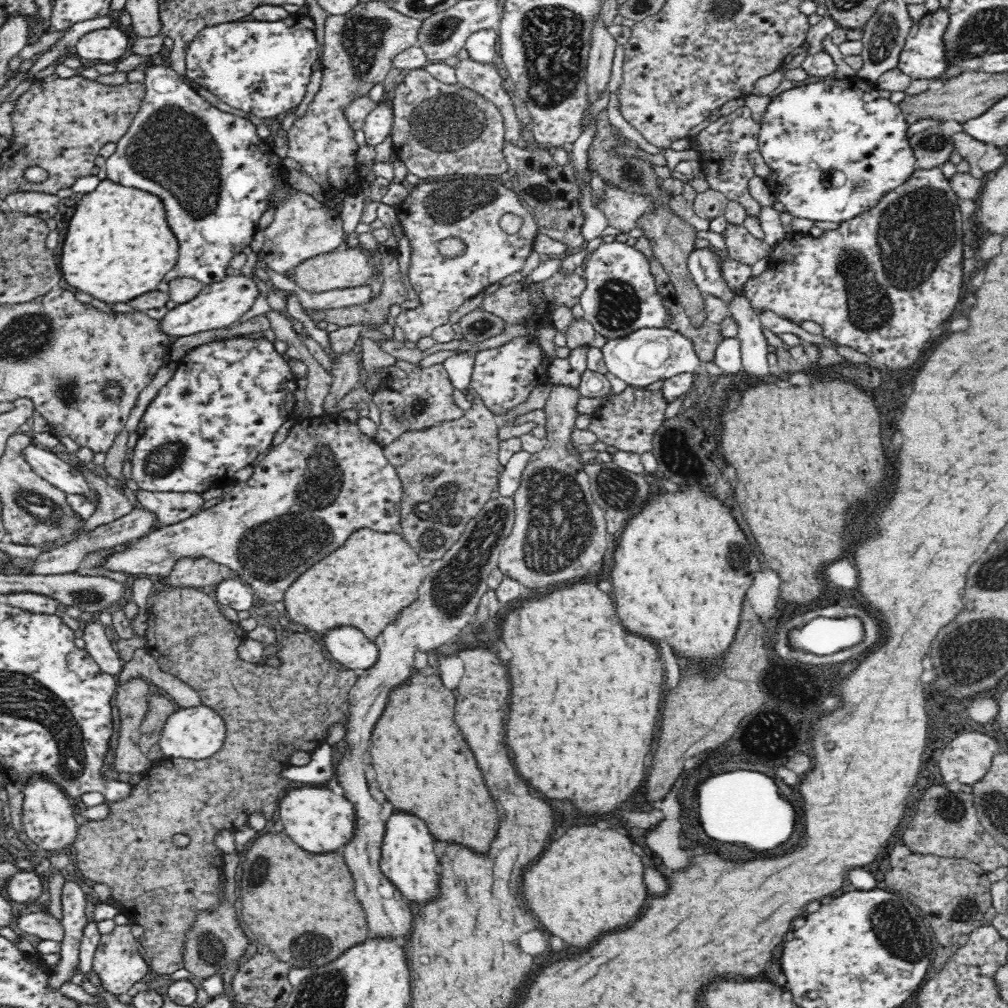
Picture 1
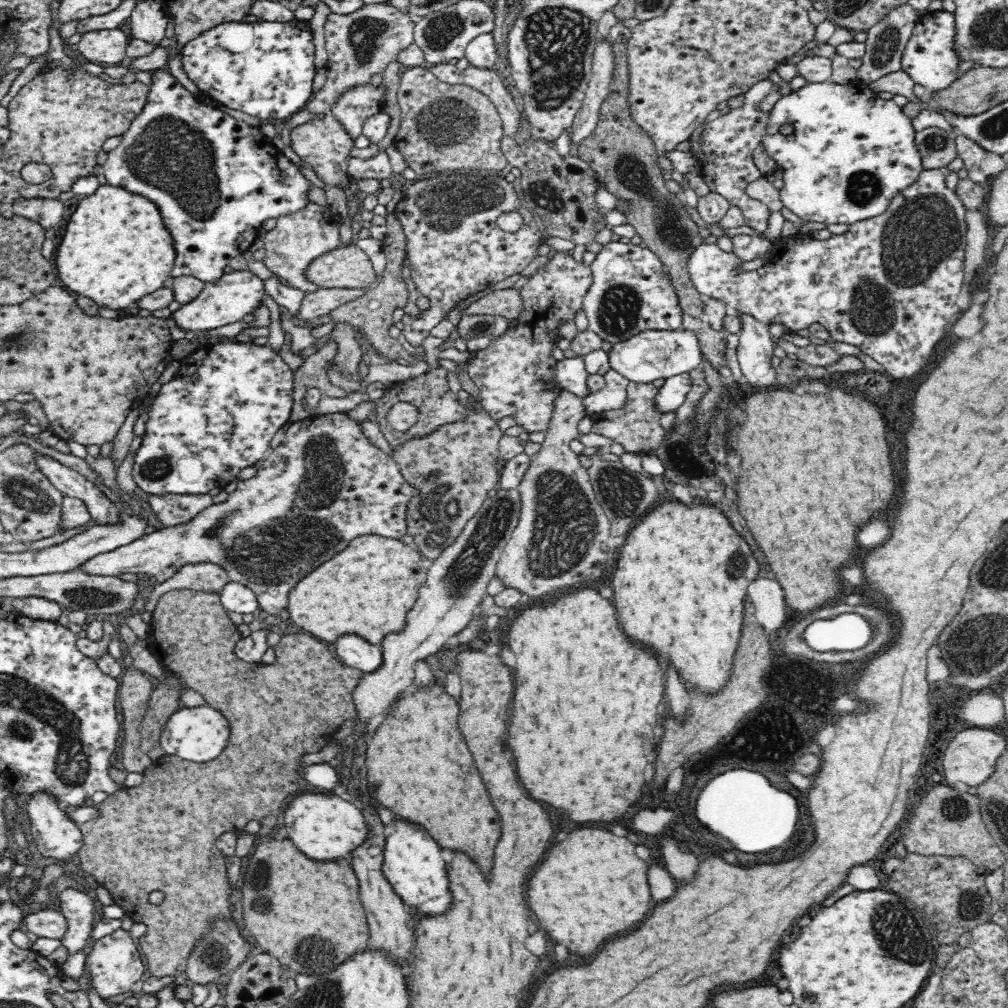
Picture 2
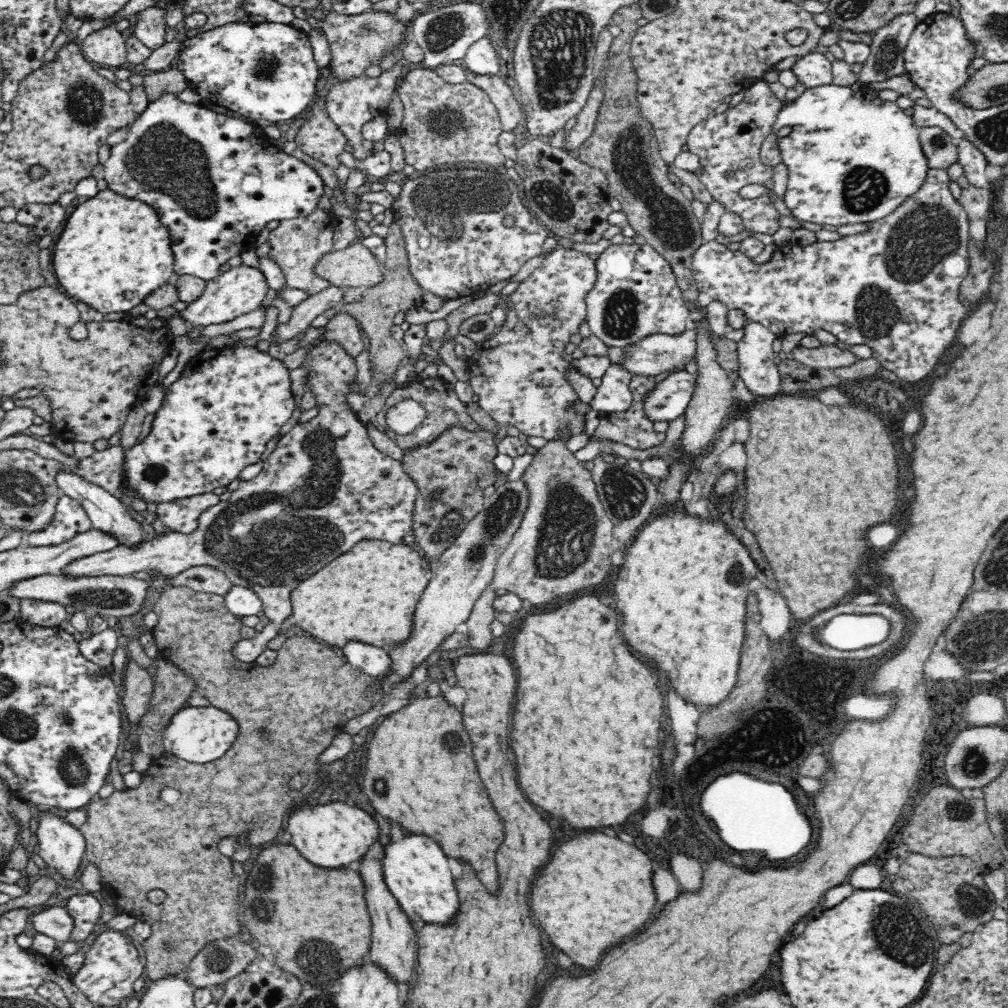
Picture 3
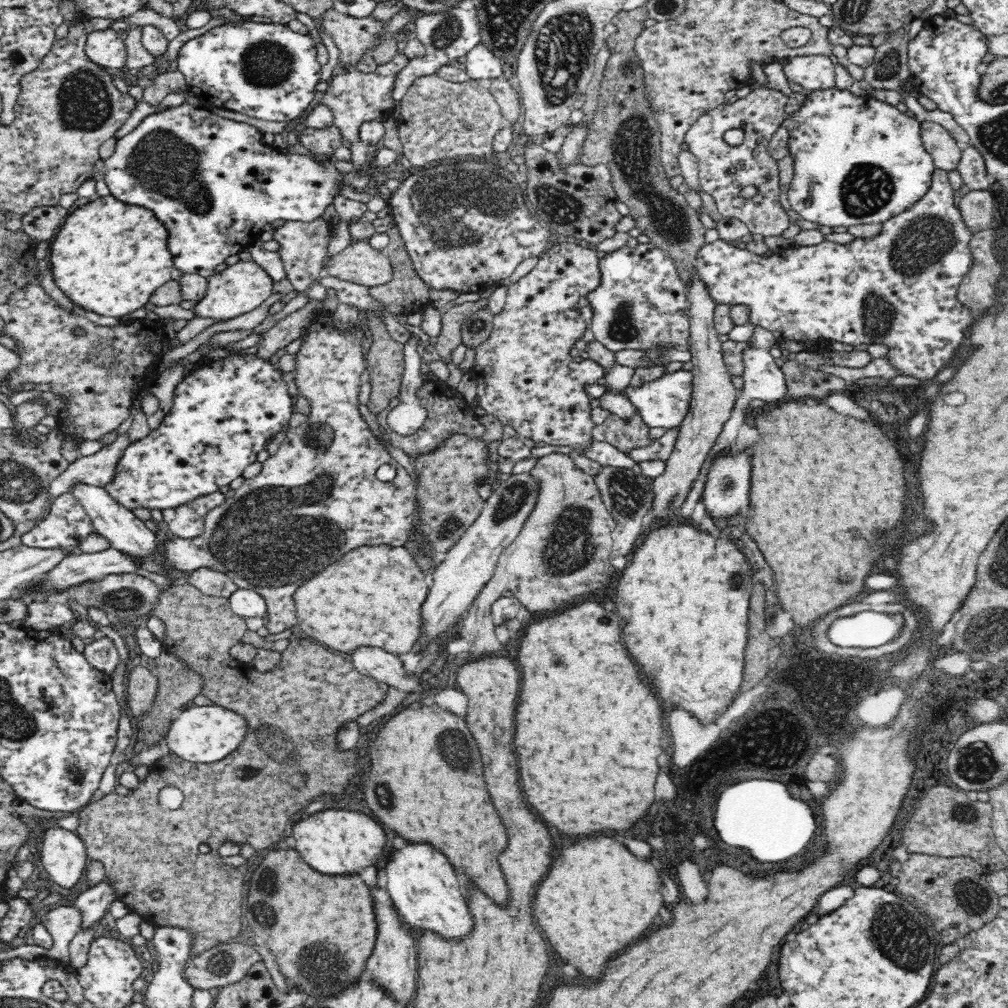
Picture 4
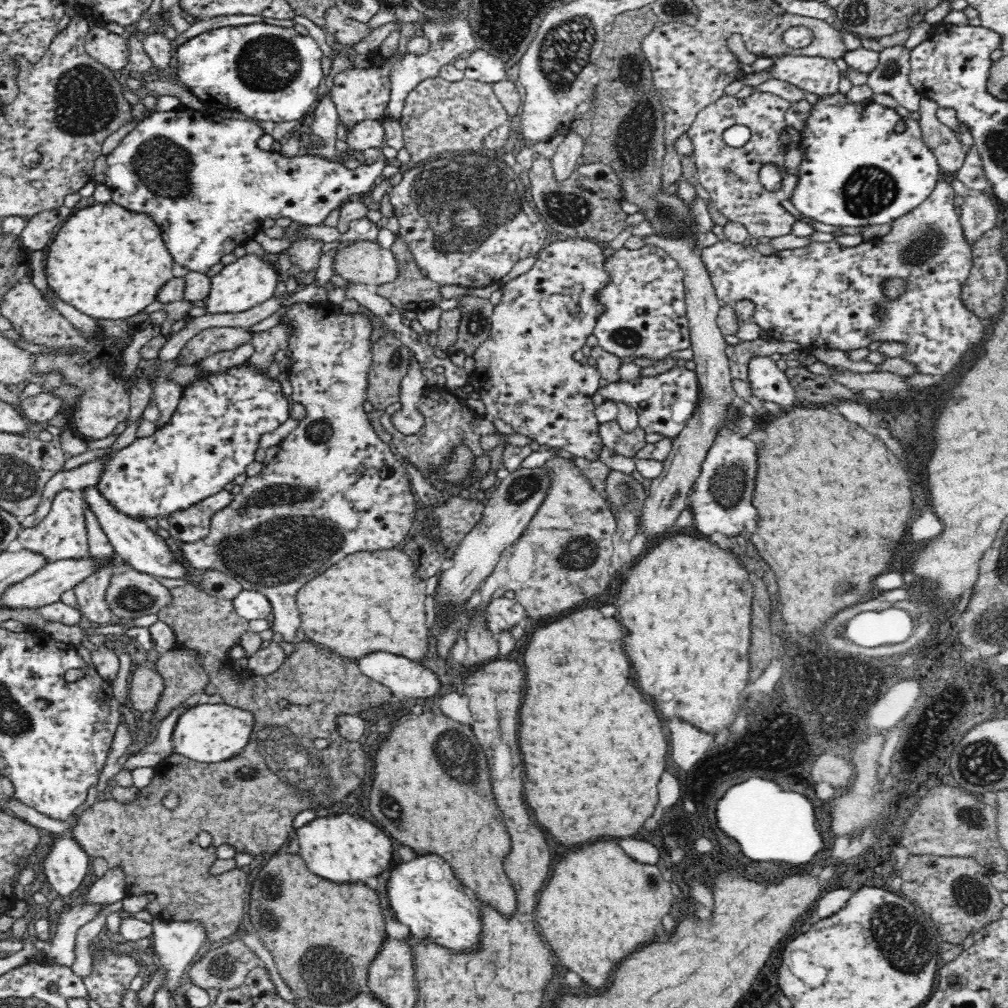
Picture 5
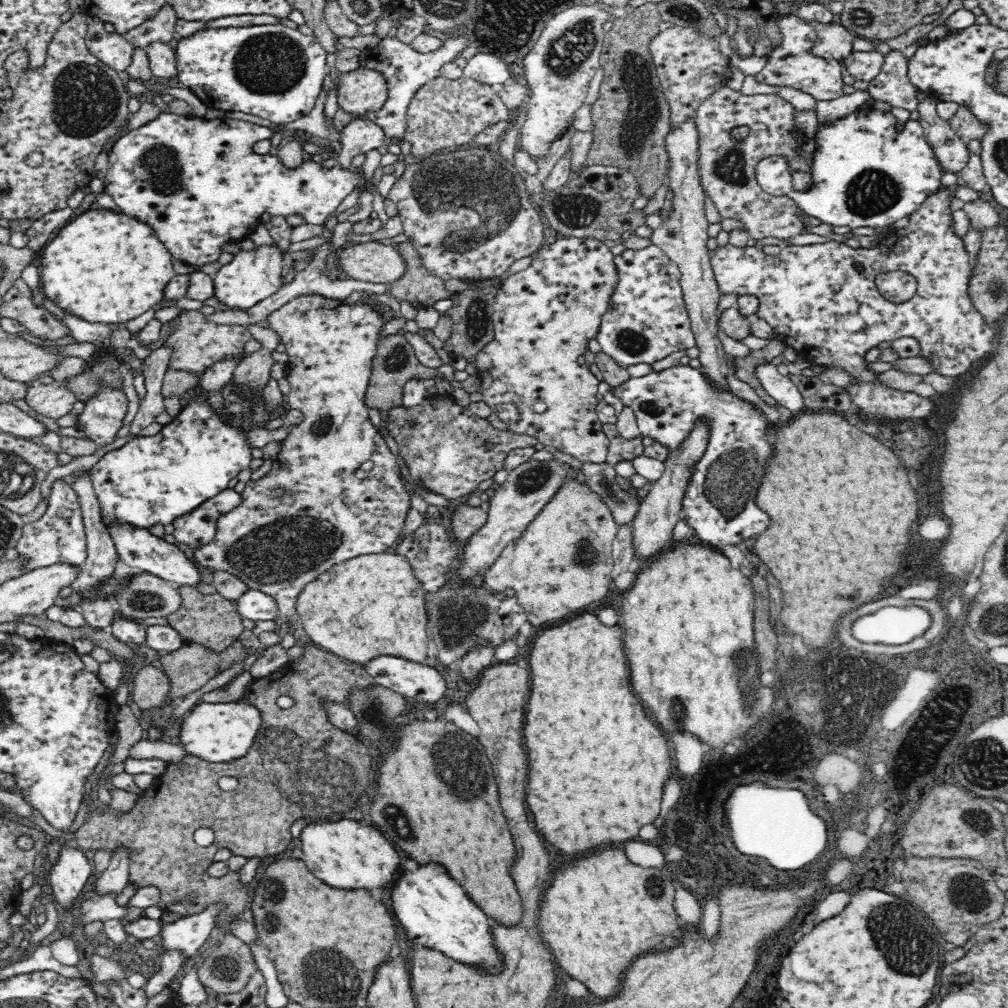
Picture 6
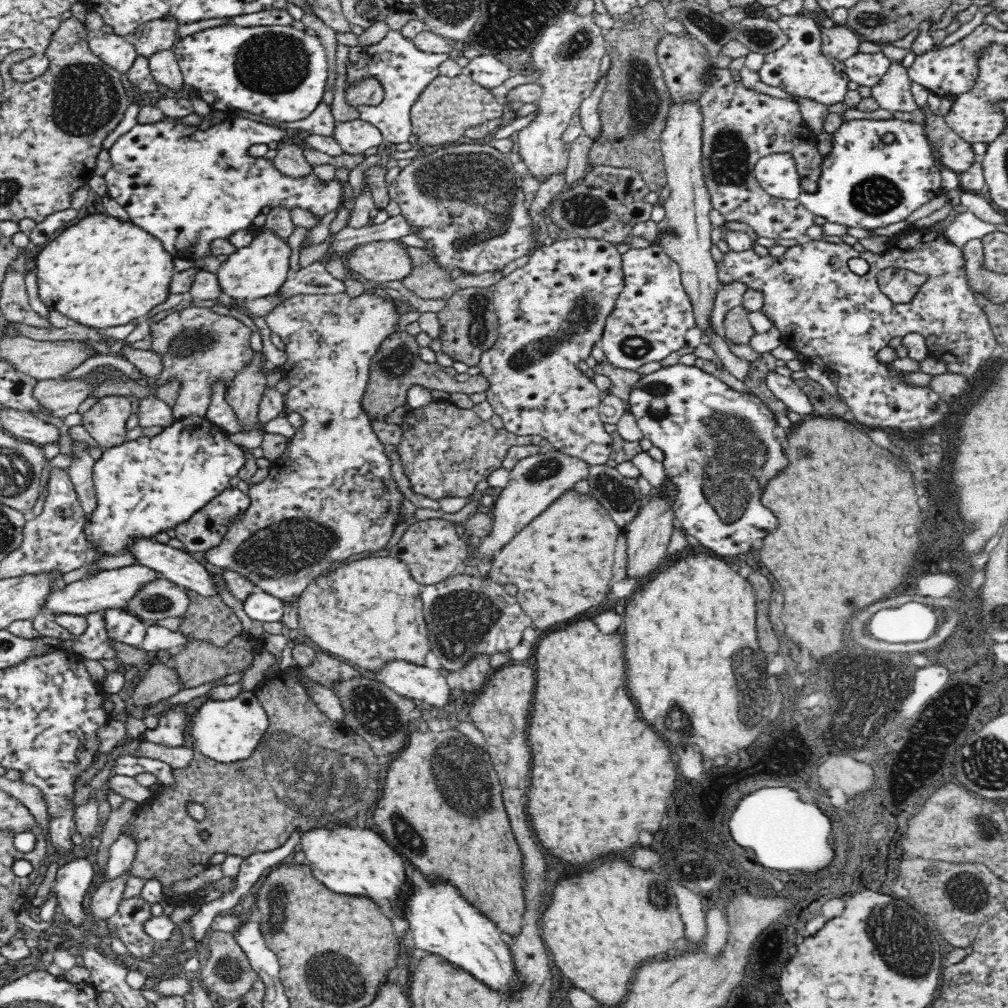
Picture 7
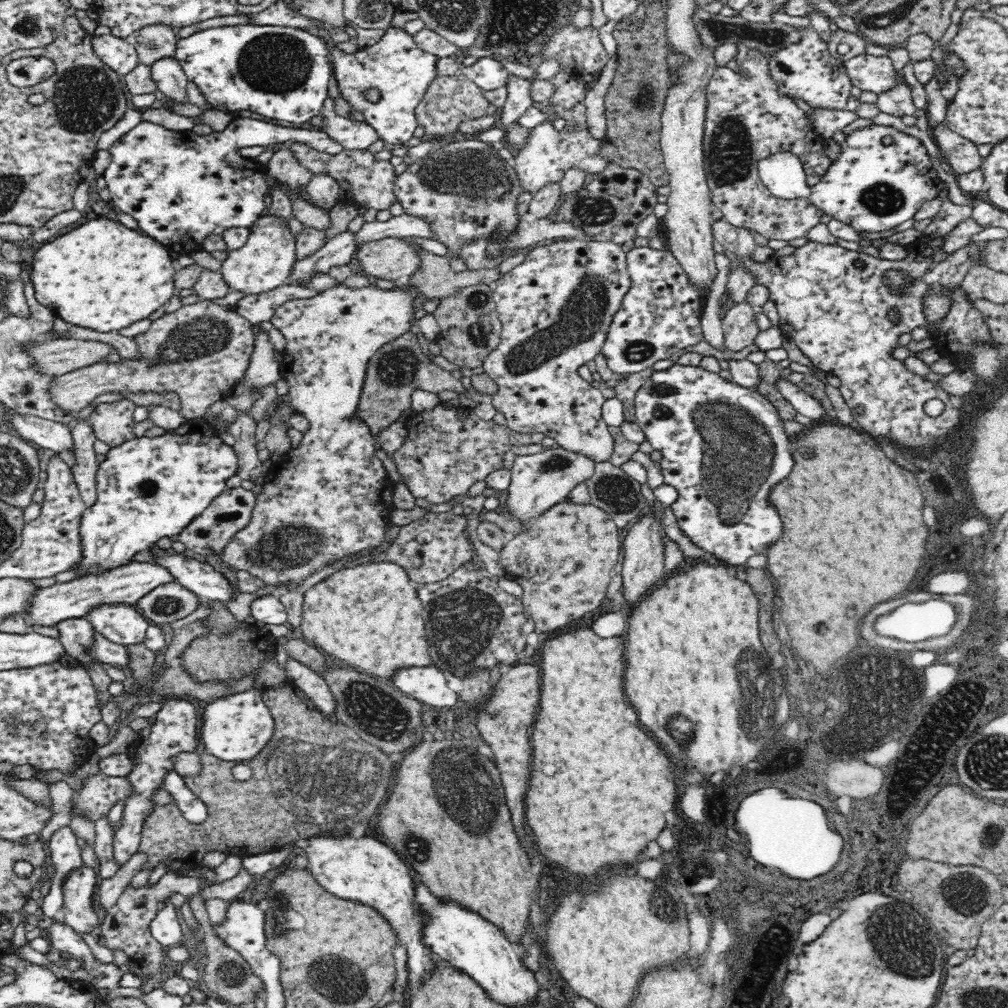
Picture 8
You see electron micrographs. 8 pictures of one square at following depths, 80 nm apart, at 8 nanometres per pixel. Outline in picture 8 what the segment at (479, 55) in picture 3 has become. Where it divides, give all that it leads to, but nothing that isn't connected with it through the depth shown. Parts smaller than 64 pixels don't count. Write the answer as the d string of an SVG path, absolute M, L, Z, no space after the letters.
M492 56L476 60L472 66L462 68L460 73L485 91L506 85L510 75L505 66Z

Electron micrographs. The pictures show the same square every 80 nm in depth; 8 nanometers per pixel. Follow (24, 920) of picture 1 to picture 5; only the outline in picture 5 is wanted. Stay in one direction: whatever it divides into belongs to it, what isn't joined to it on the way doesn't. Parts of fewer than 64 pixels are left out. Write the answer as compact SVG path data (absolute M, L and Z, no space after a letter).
M81 903L78 906L69 907L58 913L56 928L46 950L48 958L53 963L62 966L72 966L74 962L74 942L76 942L76 931L84 924L88 924L92 918L100 912L98 905L86 905Z

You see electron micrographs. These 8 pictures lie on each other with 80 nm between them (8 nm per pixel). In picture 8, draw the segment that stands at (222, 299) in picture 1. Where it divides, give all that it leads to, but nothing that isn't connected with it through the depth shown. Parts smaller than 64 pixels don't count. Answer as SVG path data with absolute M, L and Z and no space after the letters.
M264 214L264 218L257 220L249 229L246 244L231 250L219 269L228 288L242 292L243 296L265 293L287 284L297 258L294 236L282 220Z

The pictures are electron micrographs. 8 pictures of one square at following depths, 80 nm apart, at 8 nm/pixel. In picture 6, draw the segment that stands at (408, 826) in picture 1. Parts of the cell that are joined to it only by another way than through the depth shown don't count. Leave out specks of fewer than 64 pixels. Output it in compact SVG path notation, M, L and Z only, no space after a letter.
M420 864L414 872L402 870L391 887L388 906L416 947L440 950L458 962L480 966L488 974L498 974L502 970L502 959L490 938L490 917L466 896L456 880L450 880L450 876L438 868L438 864Z

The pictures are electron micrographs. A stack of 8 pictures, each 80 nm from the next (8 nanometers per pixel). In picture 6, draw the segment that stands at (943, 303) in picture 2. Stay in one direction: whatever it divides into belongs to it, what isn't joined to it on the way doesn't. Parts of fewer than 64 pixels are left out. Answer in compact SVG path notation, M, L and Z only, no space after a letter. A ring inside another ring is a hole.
M938 188L936 194L931 195L916 211L912 212L908 216L908 225L903 228L896 228L892 232L884 236L878 245L873 247L858 247L852 248L842 243L842 241L826 241L817 244L810 244L806 246L787 246L784 247L780 254L776 256L767 255L762 249L756 249L752 246L734 246L729 242L725 245L714 244L710 250L710 264L713 265L714 278L717 280L718 292L722 295L752 295L758 299L758 310L756 315L766 321L768 325L772 327L773 334L780 342L792 347L800 356L801 360L807 363L820 364L823 368L838 368L838 372L850 372L850 376L854 376L854 384L846 384L846 390L852 398L854 413L856 416L861 417L861 420L866 424L882 424L884 422L894 422L898 424L906 424L908 426L911 422L918 424L918 420L930 420L930 416L938 416L938 404L931 402L925 402L916 395L913 391L904 392L898 391L898 388L888 388L886 384L882 384L882 376L878 376L878 372L874 372L874 368L870 368L870 360L866 360L866 352L870 348L878 346L878 344L886 344L886 340L898 340L898 338L904 338L910 336L915 338L919 343L920 357L926 359L934 372L941 374L942 376L954 377L958 374L964 374L968 370L974 368L976 362L980 362L982 358L986 358L992 350L992 342L994 342L994 336L996 332L992 328L988 328L988 324L985 322L985 318L981 315L981 312L976 311L973 301L969 297L969 280L971 277L971 258L969 252L966 250L963 239L957 236L953 229L953 211L950 209L950 203L955 197L955 191L946 190L945 188ZM890 271L902 271L916 278L917 286L914 296L906 302L890 302L886 300L882 294L880 294L877 287L876 276L880 273Z

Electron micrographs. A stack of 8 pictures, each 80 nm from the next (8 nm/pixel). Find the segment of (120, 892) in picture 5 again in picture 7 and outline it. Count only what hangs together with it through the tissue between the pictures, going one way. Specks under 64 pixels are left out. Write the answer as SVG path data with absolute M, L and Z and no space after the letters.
M122 834L109 846L109 859L104 870L104 881L111 881L128 873L136 854L132 835Z

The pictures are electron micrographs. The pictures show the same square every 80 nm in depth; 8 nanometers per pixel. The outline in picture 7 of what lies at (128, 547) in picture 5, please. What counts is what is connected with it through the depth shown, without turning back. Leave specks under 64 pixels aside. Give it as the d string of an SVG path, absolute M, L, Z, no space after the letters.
M139 539L138 543L130 546L129 552L134 557L135 565L157 570L174 585L202 597L218 594L218 586L212 582L212 576L206 572L206 568L181 549L157 540Z

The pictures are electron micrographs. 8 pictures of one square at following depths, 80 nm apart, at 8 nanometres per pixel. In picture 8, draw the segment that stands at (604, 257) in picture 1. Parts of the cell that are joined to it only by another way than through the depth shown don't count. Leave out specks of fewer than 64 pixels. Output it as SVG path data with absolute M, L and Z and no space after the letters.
M632 246L626 254L626 266L633 283L614 314L601 348L615 375L640 372L703 339L700 292L689 283L689 277L670 251Z

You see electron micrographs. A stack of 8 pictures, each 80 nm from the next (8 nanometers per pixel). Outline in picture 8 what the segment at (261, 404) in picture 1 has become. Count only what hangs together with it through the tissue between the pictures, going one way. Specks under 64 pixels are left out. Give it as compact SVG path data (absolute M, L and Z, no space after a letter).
M206 420L181 424L154 439L133 437L124 444L111 447L96 470L97 499L83 512L80 521L80 570L84 568L86 574L96 574L102 570L122 567L130 562L134 554L156 546L160 538L179 534L206 506L210 506L214 498L227 489L226 481L237 474L237 462L234 447L224 443L219 437L219 430L214 425L210 426Z

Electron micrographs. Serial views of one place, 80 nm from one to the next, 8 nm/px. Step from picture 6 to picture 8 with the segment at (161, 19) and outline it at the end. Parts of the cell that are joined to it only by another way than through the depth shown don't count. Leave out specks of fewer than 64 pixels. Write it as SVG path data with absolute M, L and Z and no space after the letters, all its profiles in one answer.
M148 24L132 32L126 39L137 51L139 62L152 67L157 60L175 57L178 39L174 26Z

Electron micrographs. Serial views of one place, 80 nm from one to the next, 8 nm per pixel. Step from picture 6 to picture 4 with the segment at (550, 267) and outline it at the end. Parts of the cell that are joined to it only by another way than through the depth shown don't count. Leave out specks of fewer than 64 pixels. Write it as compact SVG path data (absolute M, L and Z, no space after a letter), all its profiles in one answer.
M560 239L540 255L532 272L509 285L502 312L494 317L493 331L486 342L475 347L470 370L479 380L478 404L504 426L515 428L521 438L552 446L573 446L574 451L584 450L590 444L595 426L590 417L590 399L584 392L584 384L596 383L604 376L605 370L592 358L575 362L568 352L584 330L591 326L592 307L587 294L598 284L600 269L596 251L572 239Z

